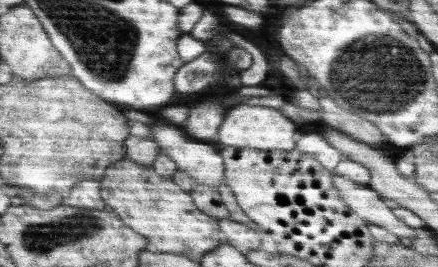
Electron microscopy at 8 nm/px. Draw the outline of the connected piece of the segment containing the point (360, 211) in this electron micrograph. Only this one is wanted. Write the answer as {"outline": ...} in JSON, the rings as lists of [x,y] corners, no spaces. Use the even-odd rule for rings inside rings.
{"outline":[[[333,174],[332,186],[338,191],[338,198],[365,222],[379,224],[400,238],[407,237],[412,241],[415,237],[415,228],[401,223],[383,199],[378,197],[377,192],[368,185],[364,186],[352,182],[349,178]]]}

